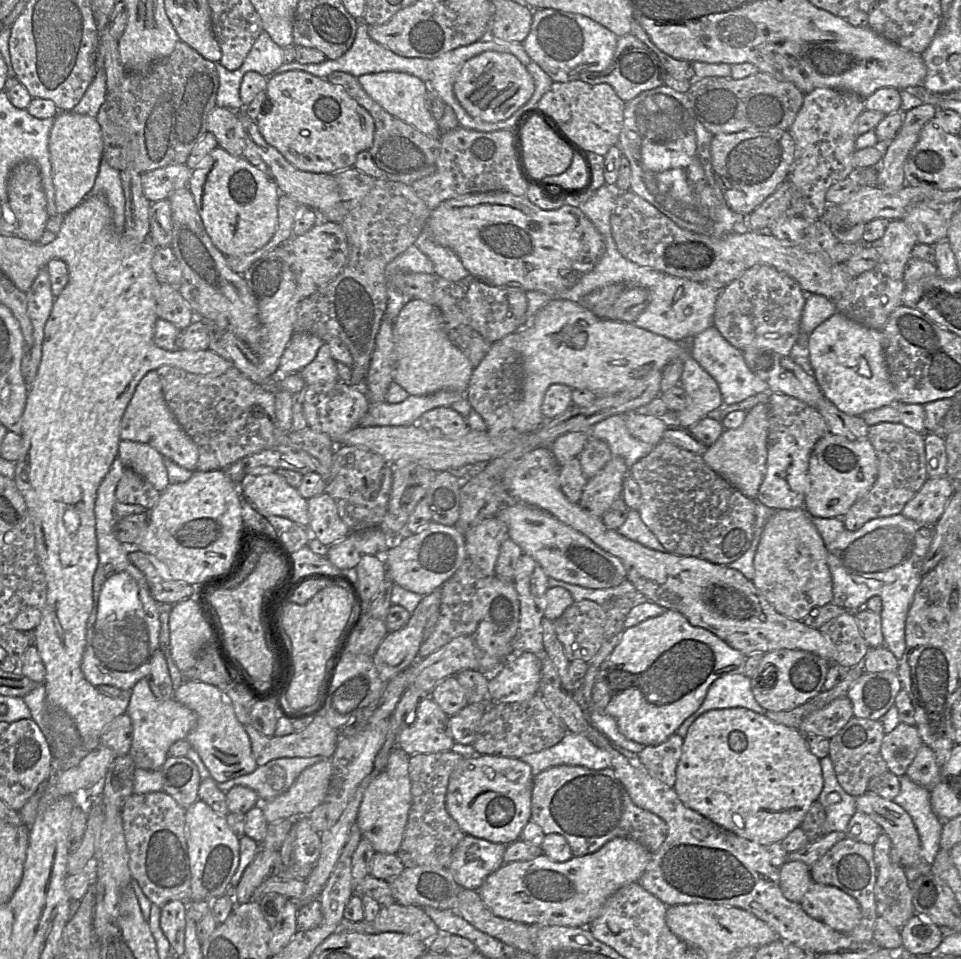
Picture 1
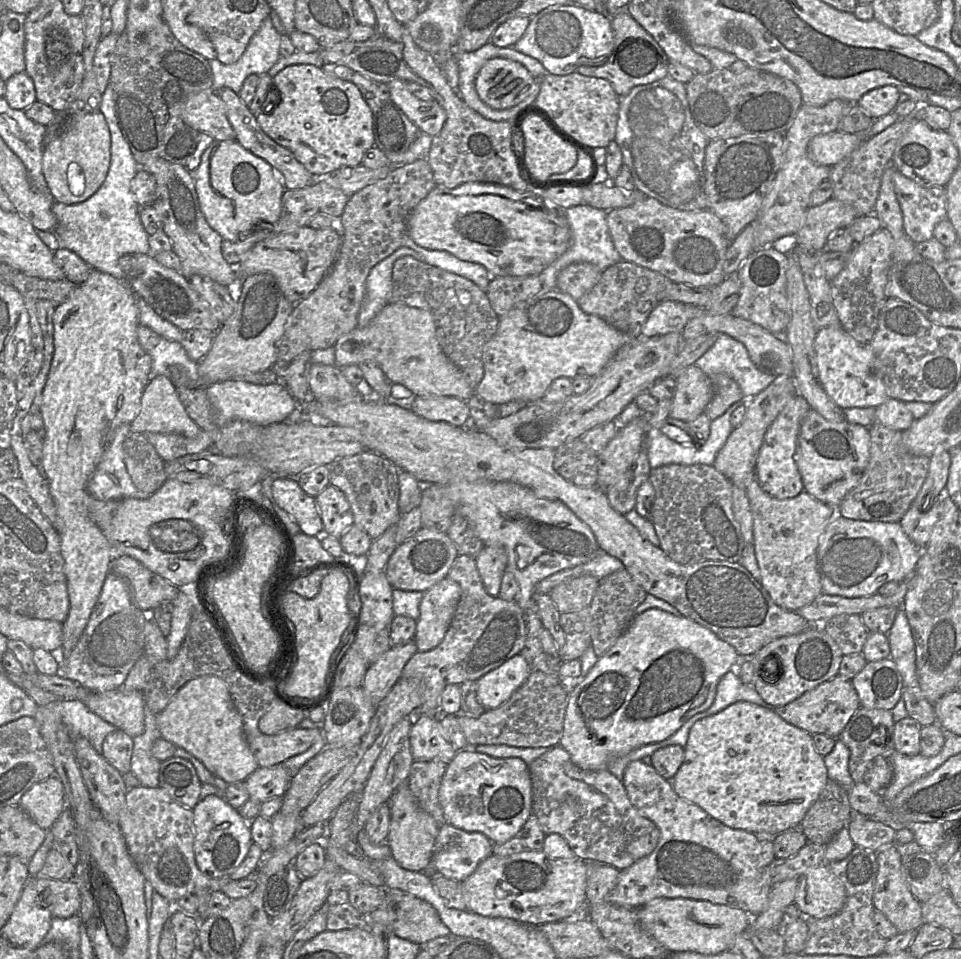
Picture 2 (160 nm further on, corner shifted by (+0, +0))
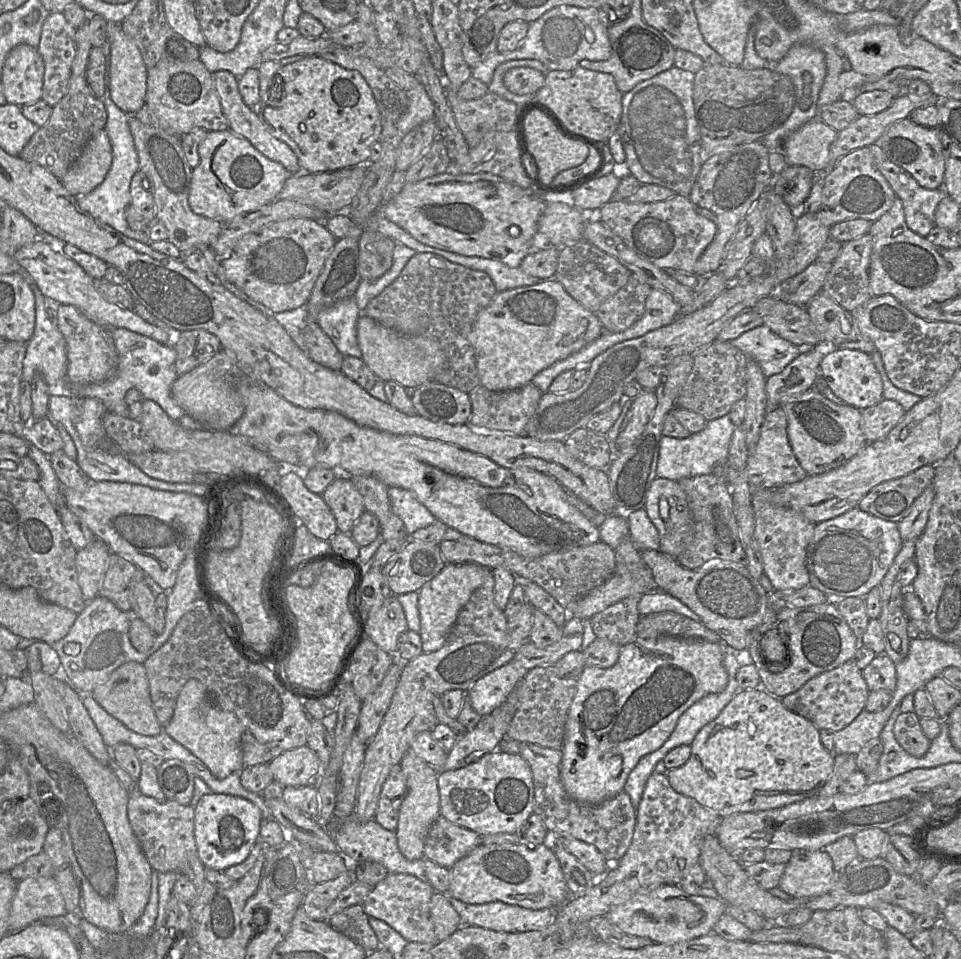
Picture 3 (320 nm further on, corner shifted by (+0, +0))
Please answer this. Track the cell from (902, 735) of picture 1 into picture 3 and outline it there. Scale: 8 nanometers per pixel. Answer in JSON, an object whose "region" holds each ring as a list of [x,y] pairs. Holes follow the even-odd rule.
{"region":[[[915,712],[901,713],[894,724],[894,736],[901,747],[910,755],[923,756],[931,741],[924,735],[920,718]]]}

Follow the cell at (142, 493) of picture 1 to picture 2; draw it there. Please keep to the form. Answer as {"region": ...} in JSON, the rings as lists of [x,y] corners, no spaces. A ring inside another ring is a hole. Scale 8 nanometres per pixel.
{"region":[[[131,432],[127,436],[123,459],[134,485],[149,495],[153,495],[167,479],[163,459],[143,433]]]}

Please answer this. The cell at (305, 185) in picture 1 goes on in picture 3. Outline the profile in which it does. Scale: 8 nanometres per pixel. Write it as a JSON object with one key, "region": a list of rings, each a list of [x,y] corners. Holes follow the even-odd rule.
{"region":[[[222,70],[212,73],[212,79],[223,114],[228,122],[228,129],[248,140],[256,150],[268,159],[282,164],[289,174],[296,174],[300,170],[300,166],[295,153],[286,143],[273,137],[267,131],[257,113],[244,103],[238,90],[238,78],[230,72]]]}

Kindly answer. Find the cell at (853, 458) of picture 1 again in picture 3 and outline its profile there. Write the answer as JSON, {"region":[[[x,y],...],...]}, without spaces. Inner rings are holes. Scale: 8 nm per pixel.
{"region":[[[812,388],[793,396],[780,406],[787,416],[790,445],[808,475],[820,475],[845,464],[867,444],[861,428],[861,411],[847,404],[836,404]]]}

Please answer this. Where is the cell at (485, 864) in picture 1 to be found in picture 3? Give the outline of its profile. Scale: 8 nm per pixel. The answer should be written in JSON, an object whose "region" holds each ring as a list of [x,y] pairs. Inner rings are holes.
{"region":[[[439,816],[429,827],[424,858],[450,869],[459,859],[481,844],[481,835]]]}

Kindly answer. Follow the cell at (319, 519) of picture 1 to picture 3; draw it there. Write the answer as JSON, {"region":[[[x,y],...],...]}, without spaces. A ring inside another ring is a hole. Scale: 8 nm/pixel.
{"region":[[[337,476],[322,493],[322,498],[335,517],[338,532],[349,534],[365,511],[363,498],[350,477]]]}

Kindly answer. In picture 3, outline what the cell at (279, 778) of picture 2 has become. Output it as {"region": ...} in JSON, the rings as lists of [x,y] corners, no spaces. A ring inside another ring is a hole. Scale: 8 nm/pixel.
{"region":[[[304,745],[280,754],[268,763],[273,774],[273,780],[279,782],[283,787],[301,787],[313,784],[317,788],[317,782],[321,773],[321,764],[317,755]]]}

